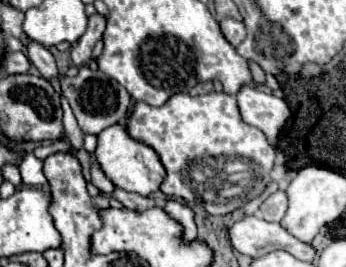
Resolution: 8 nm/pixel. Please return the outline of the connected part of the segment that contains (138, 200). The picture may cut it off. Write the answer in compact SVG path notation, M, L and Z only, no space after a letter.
M116 187L116 191L112 193L112 197L116 197L124 207L128 207L130 211L146 211L148 207L156 207L156 201L154 199L146 199L142 195L136 195L136 193L126 193L122 189Z

